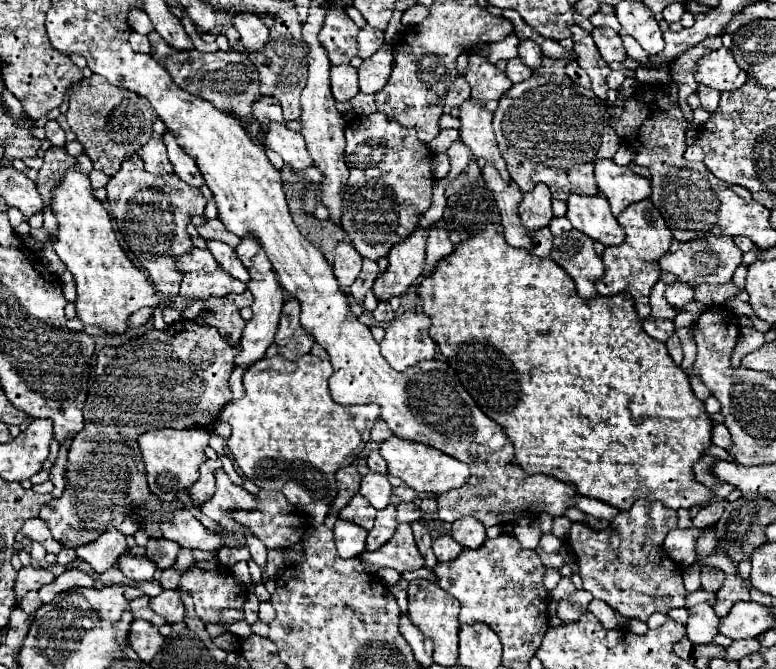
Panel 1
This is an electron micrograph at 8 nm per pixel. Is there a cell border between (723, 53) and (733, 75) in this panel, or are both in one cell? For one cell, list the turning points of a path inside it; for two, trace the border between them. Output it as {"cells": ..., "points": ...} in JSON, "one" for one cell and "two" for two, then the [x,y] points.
{"cells":"one","points":[[729,64]]}

